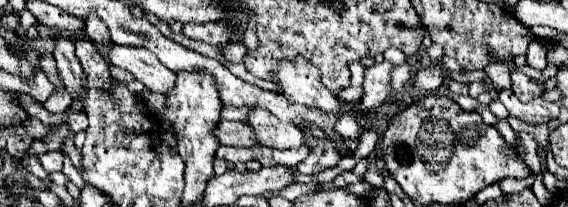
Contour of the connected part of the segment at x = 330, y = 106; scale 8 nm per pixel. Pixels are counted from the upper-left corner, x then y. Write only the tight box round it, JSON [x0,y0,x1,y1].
[271,57,341,115]

